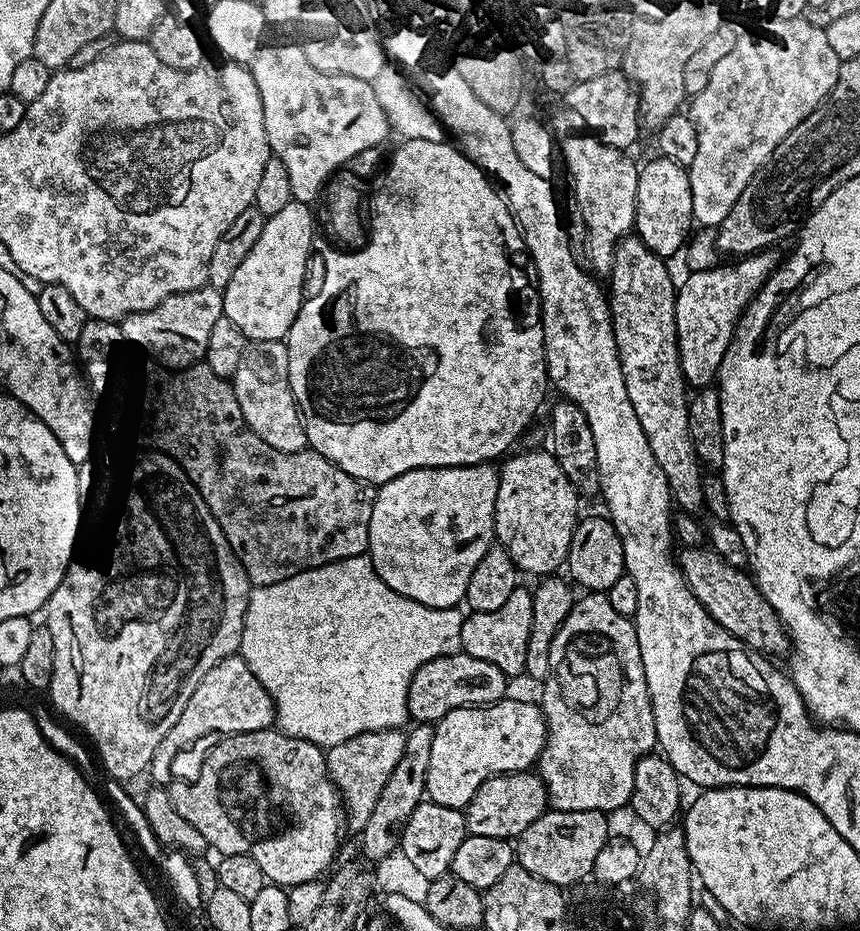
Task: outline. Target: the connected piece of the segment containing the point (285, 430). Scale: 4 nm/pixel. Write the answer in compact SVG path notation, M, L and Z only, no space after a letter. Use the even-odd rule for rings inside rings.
M249 340L230 383L250 430L254 430L262 442L283 452L302 452L308 448L300 409L296 407L296 399L290 390L288 346L284 340Z

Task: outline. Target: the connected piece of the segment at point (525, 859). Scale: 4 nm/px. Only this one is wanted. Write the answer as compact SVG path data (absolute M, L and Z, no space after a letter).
M549 810L543 812L534 822L530 822L530 826L526 826L526 830L522 830L522 834L515 837L514 860L519 867L530 870L530 874L545 880L547 876L552 876L552 868L556 868L556 856L560 856L560 860L564 860L564 864L580 864L580 868L592 868L598 852L609 839L607 815L603 812L595 812L594 810L578 810L577 812Z

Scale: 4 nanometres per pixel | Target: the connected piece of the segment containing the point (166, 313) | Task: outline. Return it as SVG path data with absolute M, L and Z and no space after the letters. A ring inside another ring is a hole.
M205 286L182 294L174 294L145 312L135 312L119 321L120 333L131 347L155 358L172 370L199 365L206 354L206 342L214 322L224 316L224 294L221 289Z

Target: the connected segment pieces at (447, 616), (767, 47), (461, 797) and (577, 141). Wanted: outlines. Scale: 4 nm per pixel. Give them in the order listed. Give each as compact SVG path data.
M365 554L299 572L277 584L262 584L253 587L248 594L248 605L242 626L242 642L238 655L246 662L246 666L250 666L254 678L258 678L258 682L262 682L262 686L266 686L266 694L270 694L276 707L275 727L286 733L287 736L302 738L306 742L312 742L319 748L327 750L358 734L390 730L391 728L403 729L409 723L408 691L414 674L422 666L426 666L426 662L434 662L434 658L453 656L454 653L461 651L460 643L462 642L465 613L460 611L459 607L422 606L422 602L414 602L410 598L390 590L390 586L386 586L386 582L382 582L382 578L378 578L371 556Z
M773 15L757 32L745 31L738 38L734 50L726 54L714 66L710 74L710 82L706 82L706 90L691 97L690 115L698 132L698 154L694 154L694 162L688 169L690 182L690 198L692 199L692 218L697 225L705 229L715 229L724 221L726 214L738 202L738 194L746 190L746 182L754 178L754 174L774 154L778 142L794 130L822 101L829 96L838 82L841 60L827 40L823 28L810 26L800 16L782 18Z
M505 698L499 700L497 704L489 704L478 708L455 708L450 710L450 714L446 714L435 725L436 733L434 734L434 746L430 746L430 770L426 770L426 796L438 806L450 806L451 808L459 808L461 810L467 808L468 803L474 798L474 794L478 790L478 786L482 786L482 782L486 782L491 776L505 776L508 772L527 772L539 761L544 743L548 737L548 727L544 721L544 713L539 703L531 704L528 700L511 700Z
M591 134L584 136L568 136L562 140L562 164L566 176L572 179L572 192L578 210L582 210L582 222L586 226L586 234L582 251L588 255L587 263L597 277L607 277L612 271L616 243L633 231L636 222L636 195L638 194L638 178L640 168L628 157L623 148L615 148Z

